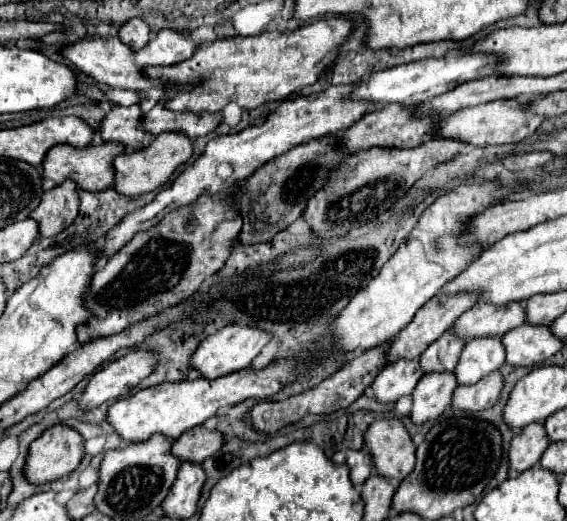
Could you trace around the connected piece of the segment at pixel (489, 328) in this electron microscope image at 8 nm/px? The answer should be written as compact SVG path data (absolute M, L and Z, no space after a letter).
M524 303L522 305L506 305L506 309L498 309L498 305L474 305L472 309L468 309L466 313L462 313L458 317L458 321L454 323L454 333L458 333L458 337L464 337L464 339L488 337L488 335L502 337L506 331L510 331L522 323L526 323Z

